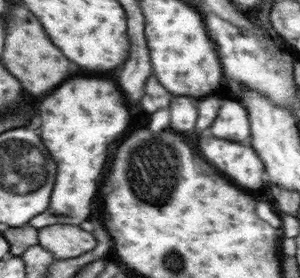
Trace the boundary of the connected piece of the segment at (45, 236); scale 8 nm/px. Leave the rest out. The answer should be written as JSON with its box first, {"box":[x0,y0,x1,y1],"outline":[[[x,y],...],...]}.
{"box":[37,224,95,260],"outline":[[[53,224],[39,228],[37,236],[39,236],[39,246],[49,250],[57,260],[75,258],[83,252],[89,252],[95,246],[95,240],[89,232],[69,224]]]}

